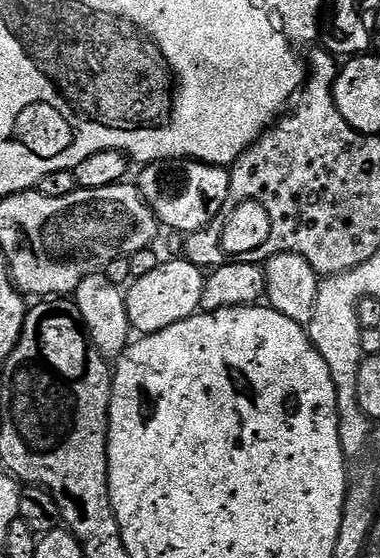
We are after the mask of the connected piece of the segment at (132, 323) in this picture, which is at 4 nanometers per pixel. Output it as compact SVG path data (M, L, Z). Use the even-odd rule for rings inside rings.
M184 257L173 259L170 263L153 265L147 277L133 279L125 291L125 304L129 314L129 326L142 336L153 335L156 331L167 329L179 321L189 319L201 311L201 298L205 288L206 276L202 268Z

